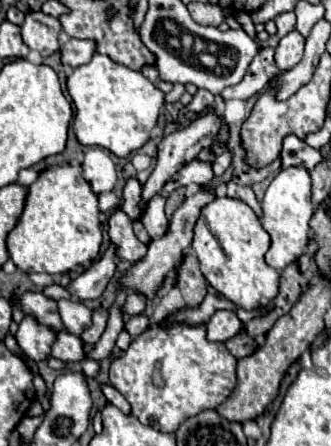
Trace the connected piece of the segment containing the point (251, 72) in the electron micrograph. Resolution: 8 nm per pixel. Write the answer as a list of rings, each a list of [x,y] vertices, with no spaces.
[[[264,47],[260,49],[260,55],[256,55],[256,59],[252,59],[252,67],[248,67],[248,75],[244,75],[244,79],[236,85],[236,87],[226,87],[222,91],[222,99],[230,101],[230,99],[250,99],[252,95],[264,91],[270,83],[270,75],[274,67],[274,51],[276,47]]]

